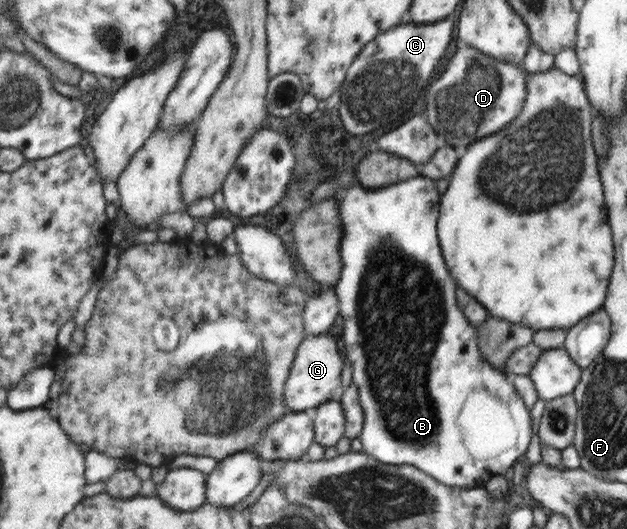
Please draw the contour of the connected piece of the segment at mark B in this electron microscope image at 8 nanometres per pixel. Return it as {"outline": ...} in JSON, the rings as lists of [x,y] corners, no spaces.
{"outline":[[[417,175],[383,188],[366,189],[358,183],[338,184],[334,188],[334,193],[328,192],[338,203],[340,223],[343,224],[343,237],[340,238],[339,245],[342,269],[333,291],[338,297],[339,315],[344,320],[342,347],[344,347],[344,357],[348,359],[352,367],[351,385],[358,392],[359,401],[363,407],[363,429],[359,435],[361,451],[366,455],[371,455],[382,464],[419,468],[424,474],[432,476],[432,479],[448,487],[460,487],[460,489],[483,487],[492,475],[502,475],[508,467],[516,463],[520,455],[526,453],[530,437],[532,437],[532,423],[530,423],[528,407],[522,405],[523,399],[515,392],[514,385],[509,382],[509,376],[492,366],[492,363],[480,354],[476,327],[470,325],[458,306],[458,299],[454,293],[454,281],[446,271],[446,265],[440,255],[441,248],[438,247],[438,191],[434,189],[434,181]]]}

